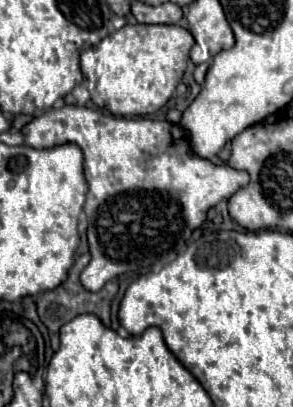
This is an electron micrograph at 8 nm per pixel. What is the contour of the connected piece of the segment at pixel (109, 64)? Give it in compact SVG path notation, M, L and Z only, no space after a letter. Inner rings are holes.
M123 26L81 54L83 82L91 92L91 100L115 116L157 112L181 82L193 42L193 36L183 26Z

